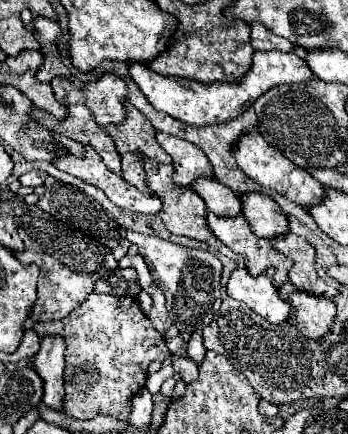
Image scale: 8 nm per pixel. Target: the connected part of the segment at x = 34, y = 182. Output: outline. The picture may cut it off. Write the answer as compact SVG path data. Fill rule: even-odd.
M33 169L33 171L25 173L25 175L21 175L19 181L21 181L21 185L37 187L37 185L43 185L43 181L45 181L46 177L47 173L45 173L45 171L41 171L41 169Z

